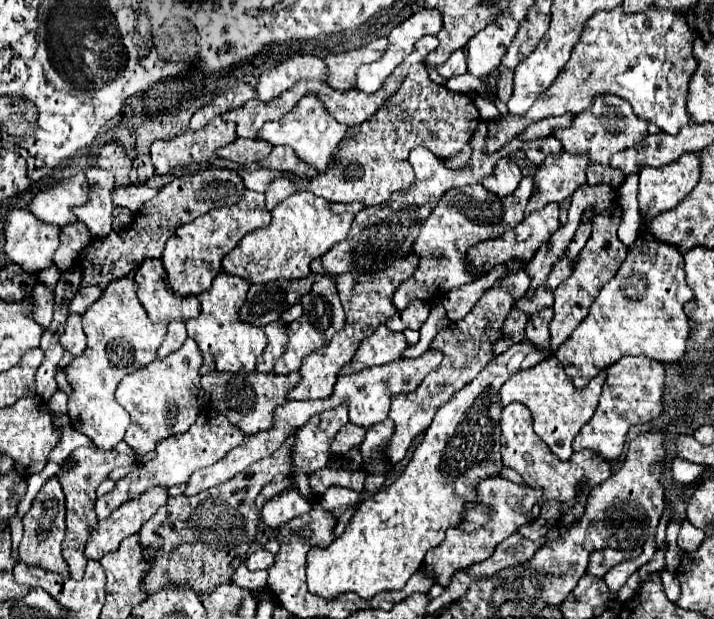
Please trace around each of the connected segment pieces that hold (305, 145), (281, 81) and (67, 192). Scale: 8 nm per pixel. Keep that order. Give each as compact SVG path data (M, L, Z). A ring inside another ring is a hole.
M306 95L300 99L300 103L282 119L270 121L262 127L260 139L270 141L272 145L290 145L300 159L304 159L310 169L320 175L320 171L328 171L328 165L332 163L332 155L336 155L336 147L346 135L346 127L340 125L326 109L322 109L320 101L314 95Z
M292 55L288 61L260 75L256 87L258 99L270 103L272 99L276 99L276 95L282 95L284 91L288 91L288 87L294 87L300 79L320 79L328 83L328 71L322 59L310 55Z
M78 173L56 187L38 193L30 203L30 211L44 223L64 227L78 221L72 209L84 203L88 203L88 179L84 173Z

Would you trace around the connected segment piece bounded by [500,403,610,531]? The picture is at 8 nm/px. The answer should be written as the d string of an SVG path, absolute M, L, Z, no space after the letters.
M510 403L508 407L504 407L500 425L502 425L502 461L506 467L518 471L526 483L544 489L544 497L538 501L540 507L548 501L570 503L572 499L576 499L576 503L558 519L558 527L566 531L584 515L588 495L596 487L596 483L604 483L606 479L610 479L610 463L592 451L572 453L568 461L556 459L556 455L552 455L552 451L542 443L542 439L538 439L538 435L532 431L532 415L528 407L524 407L522 403Z

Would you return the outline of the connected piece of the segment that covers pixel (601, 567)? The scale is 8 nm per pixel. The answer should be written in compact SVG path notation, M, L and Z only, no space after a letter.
M604 549L604 551L596 551L590 555L590 563L588 563L588 573L596 575L596 577L604 577L614 565L638 557L640 549L632 549L632 551L614 551L614 549Z

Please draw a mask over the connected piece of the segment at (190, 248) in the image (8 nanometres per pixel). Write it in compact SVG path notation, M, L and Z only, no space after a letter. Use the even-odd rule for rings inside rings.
M246 189L236 205L216 207L200 215L198 219L178 227L176 233L166 241L162 253L162 263L168 275L170 289L176 291L180 297L200 295L200 291L208 291L212 279L220 273L222 257L230 253L246 233L254 229L264 229L264 225L268 223L270 223L270 211L264 205L264 193Z

